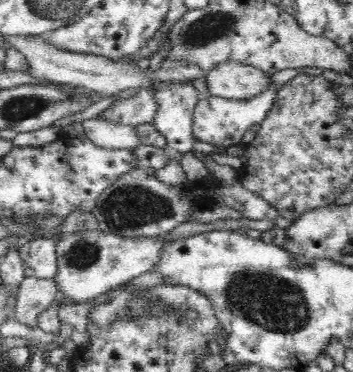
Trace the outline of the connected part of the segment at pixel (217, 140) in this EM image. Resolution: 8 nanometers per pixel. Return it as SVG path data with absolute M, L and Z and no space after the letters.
M272 84L269 90L255 98L233 100L220 96L205 95L199 102L192 115L191 133L196 141L206 142L212 146L230 148L243 143L244 134L252 128L252 124L261 124L269 110L274 106L277 90Z

